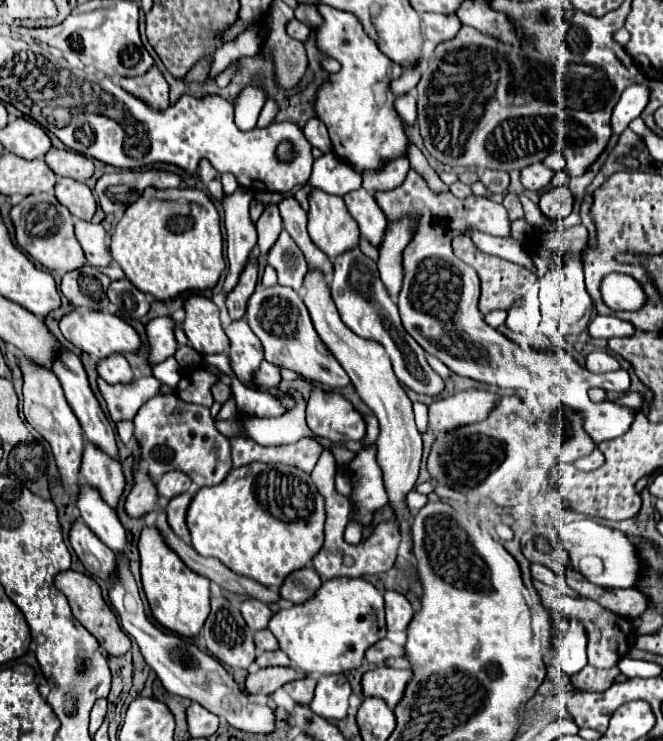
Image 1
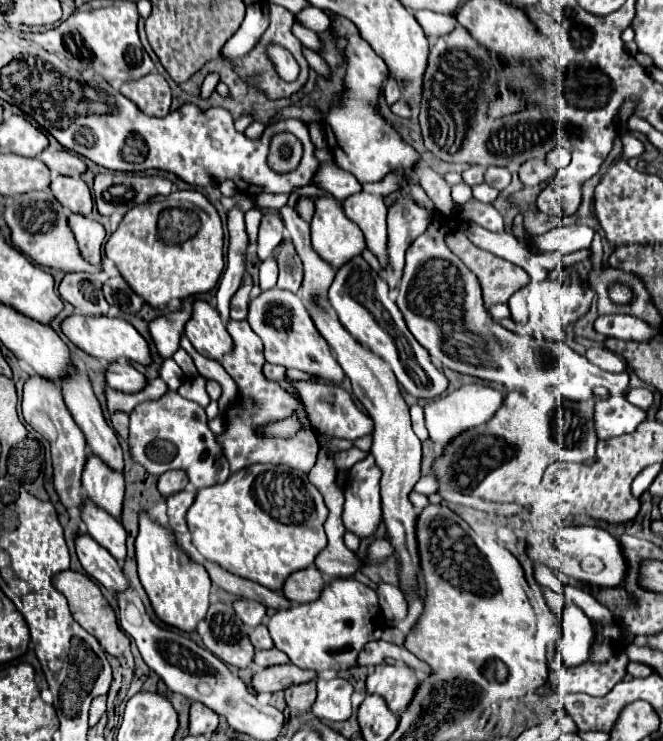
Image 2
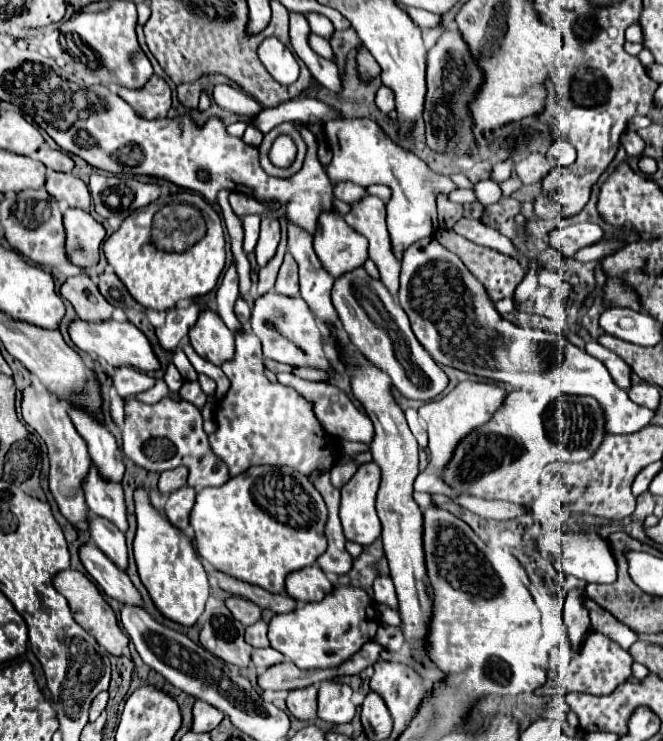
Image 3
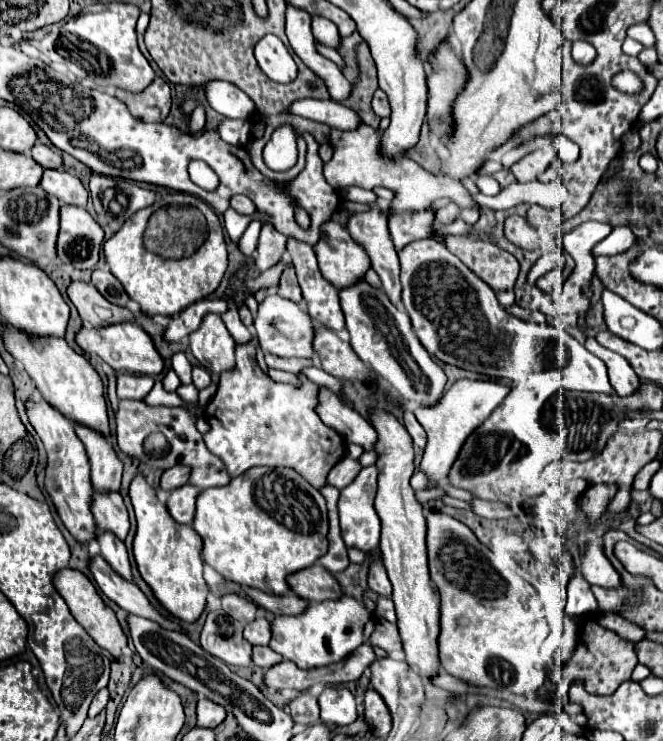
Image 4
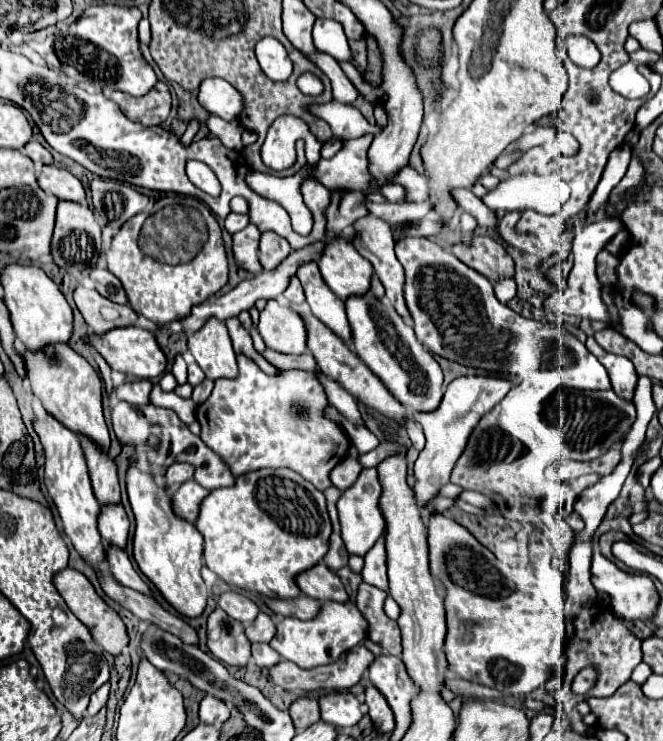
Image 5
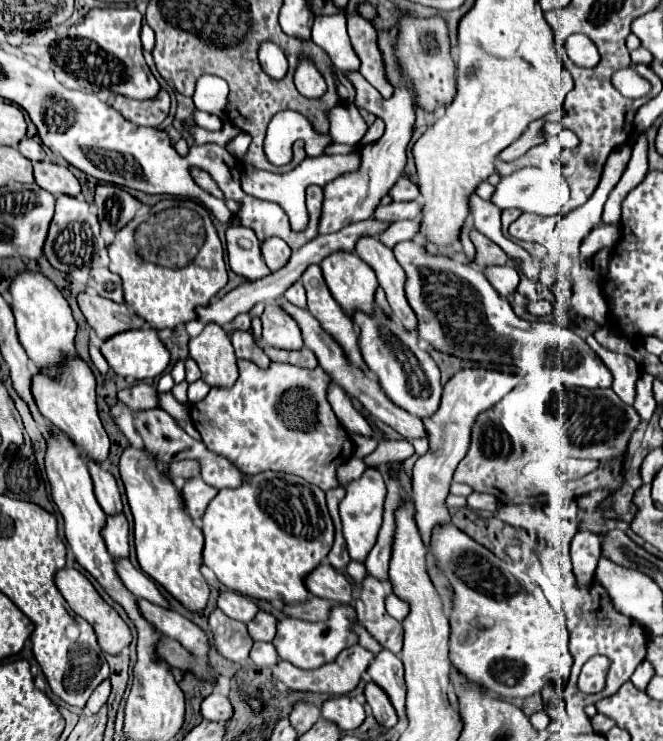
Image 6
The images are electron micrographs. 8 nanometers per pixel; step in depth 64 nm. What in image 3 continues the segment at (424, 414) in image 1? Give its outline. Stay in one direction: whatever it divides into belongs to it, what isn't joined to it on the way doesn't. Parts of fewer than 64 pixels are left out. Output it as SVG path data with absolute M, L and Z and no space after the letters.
M408 408L404 414L406 414L406 422L408 422L408 426L410 426L414 438L418 440L418 446L420 446L420 448L426 448L428 438L426 438L426 432L424 432L422 422L420 422L420 418L418 418L418 412L416 412L414 408Z

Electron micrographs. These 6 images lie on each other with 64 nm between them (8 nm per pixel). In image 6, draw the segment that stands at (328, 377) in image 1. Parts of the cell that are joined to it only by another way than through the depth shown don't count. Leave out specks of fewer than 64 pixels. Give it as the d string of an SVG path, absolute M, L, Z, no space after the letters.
M266 306L262 320L262 338L266 344L284 350L298 350L304 346L298 324L278 306Z

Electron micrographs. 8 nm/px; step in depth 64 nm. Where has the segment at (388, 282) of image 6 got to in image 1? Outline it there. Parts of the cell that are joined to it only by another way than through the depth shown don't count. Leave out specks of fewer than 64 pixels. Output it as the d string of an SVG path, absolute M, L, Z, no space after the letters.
M354 190L344 196L344 202L350 216L358 222L362 236L374 248L380 248L384 240L384 232L386 232L386 216L380 210L374 196L368 194L366 190Z

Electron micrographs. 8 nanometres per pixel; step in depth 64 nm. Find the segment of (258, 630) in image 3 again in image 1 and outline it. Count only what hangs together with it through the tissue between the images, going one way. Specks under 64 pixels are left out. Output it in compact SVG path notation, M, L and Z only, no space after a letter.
M260 630L260 632L254 632L254 644L258 648L258 652L266 652L266 650L276 650L278 648L278 642L276 638L272 636L270 630Z

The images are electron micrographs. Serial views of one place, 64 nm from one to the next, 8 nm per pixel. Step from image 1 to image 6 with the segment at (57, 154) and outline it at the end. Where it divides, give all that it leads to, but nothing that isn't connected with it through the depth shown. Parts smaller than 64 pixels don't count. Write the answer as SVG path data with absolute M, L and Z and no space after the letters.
M24 138L24 140L18 144L18 150L22 152L22 156L26 156L26 158L32 160L32 162L46 160L46 152L44 152L44 148L42 148L36 140L32 140L32 138Z

